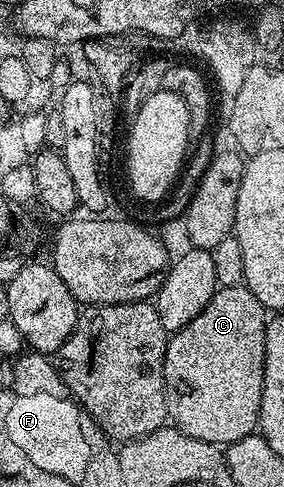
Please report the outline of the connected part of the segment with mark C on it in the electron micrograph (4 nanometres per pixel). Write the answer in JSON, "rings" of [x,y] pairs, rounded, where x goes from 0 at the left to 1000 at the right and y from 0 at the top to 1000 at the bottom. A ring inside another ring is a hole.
{"rings":[[[866,587],[771,591],[736,628],[592,696],[574,745],[588,852],[634,887],[796,916],[908,881],[944,655],[944,634]]]}

